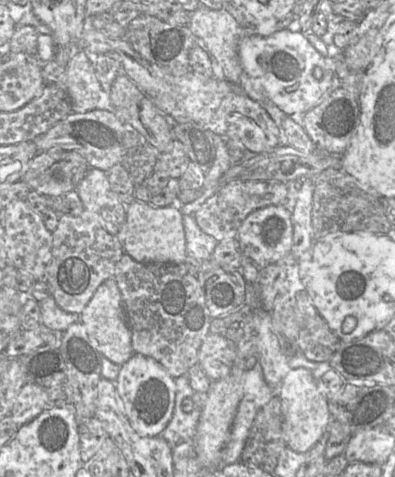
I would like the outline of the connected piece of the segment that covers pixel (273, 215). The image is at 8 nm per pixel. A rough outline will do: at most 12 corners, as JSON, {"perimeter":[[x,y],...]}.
{"perimeter":[[283,204],[253,211],[237,240],[259,268],[284,260],[293,244]]}

